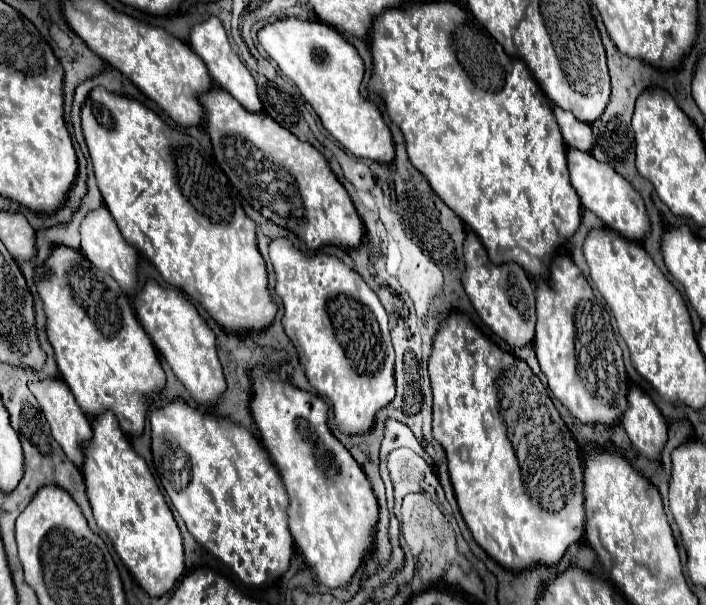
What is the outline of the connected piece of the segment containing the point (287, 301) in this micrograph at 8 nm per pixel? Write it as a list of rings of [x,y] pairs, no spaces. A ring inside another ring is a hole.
[[[279,237],[269,243],[269,257],[277,275],[275,293],[285,307],[283,329],[297,347],[311,387],[331,403],[343,433],[367,433],[377,411],[395,397],[395,353],[381,301],[361,275],[335,255],[307,257],[289,239]]]

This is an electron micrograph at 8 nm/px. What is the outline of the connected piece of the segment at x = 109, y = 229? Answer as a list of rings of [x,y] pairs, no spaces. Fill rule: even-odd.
[[[99,207],[95,211],[89,211],[87,217],[81,221],[81,251],[87,255],[87,259],[93,265],[97,265],[97,269],[101,269],[103,273],[109,273],[125,293],[129,293],[129,295],[135,293],[139,253],[133,245],[129,245],[123,239],[123,235],[119,233],[119,227],[115,225],[107,207]]]

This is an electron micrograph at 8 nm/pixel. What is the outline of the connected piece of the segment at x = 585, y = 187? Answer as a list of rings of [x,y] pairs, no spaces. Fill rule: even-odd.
[[[577,149],[567,151],[569,161],[569,173],[571,173],[571,185],[579,193],[581,205],[589,211],[593,211],[605,227],[621,233],[629,241],[643,241],[643,235],[649,231],[649,217],[643,205],[641,195],[633,189],[625,177],[617,175],[615,169],[609,169],[609,165],[601,165],[591,153],[581,153]]]

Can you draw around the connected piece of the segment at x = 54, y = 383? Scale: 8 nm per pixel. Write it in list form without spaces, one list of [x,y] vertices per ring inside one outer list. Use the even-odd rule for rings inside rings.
[[[45,379],[45,381],[37,381],[37,383],[29,383],[31,393],[35,395],[35,399],[39,401],[41,411],[45,413],[45,419],[51,427],[51,435],[57,439],[57,443],[61,445],[61,449],[65,451],[65,455],[69,457],[71,463],[75,463],[77,467],[83,465],[83,443],[91,439],[91,425],[87,421],[87,417],[83,415],[83,411],[79,409],[71,389],[67,387],[67,383],[63,379]]]

